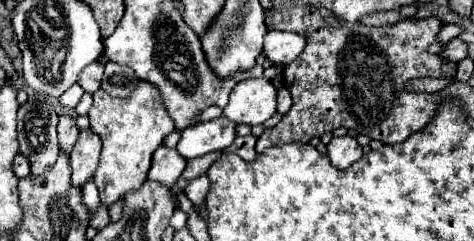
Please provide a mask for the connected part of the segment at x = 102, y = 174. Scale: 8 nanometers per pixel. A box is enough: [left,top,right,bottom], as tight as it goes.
[88,82,174,206]

